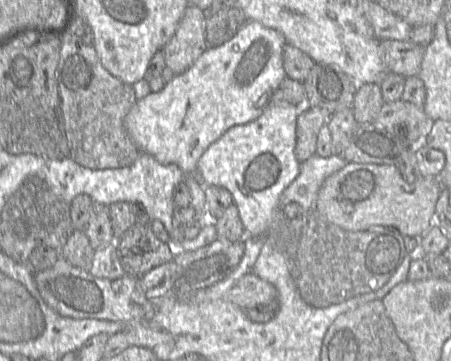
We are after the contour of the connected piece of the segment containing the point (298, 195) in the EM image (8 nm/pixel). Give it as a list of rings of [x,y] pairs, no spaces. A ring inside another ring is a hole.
[[[313,154],[300,162],[298,176],[280,195],[280,212],[290,202],[297,203],[303,212],[314,209],[318,192],[325,179],[343,168],[346,163],[343,157],[336,154],[328,157]]]

